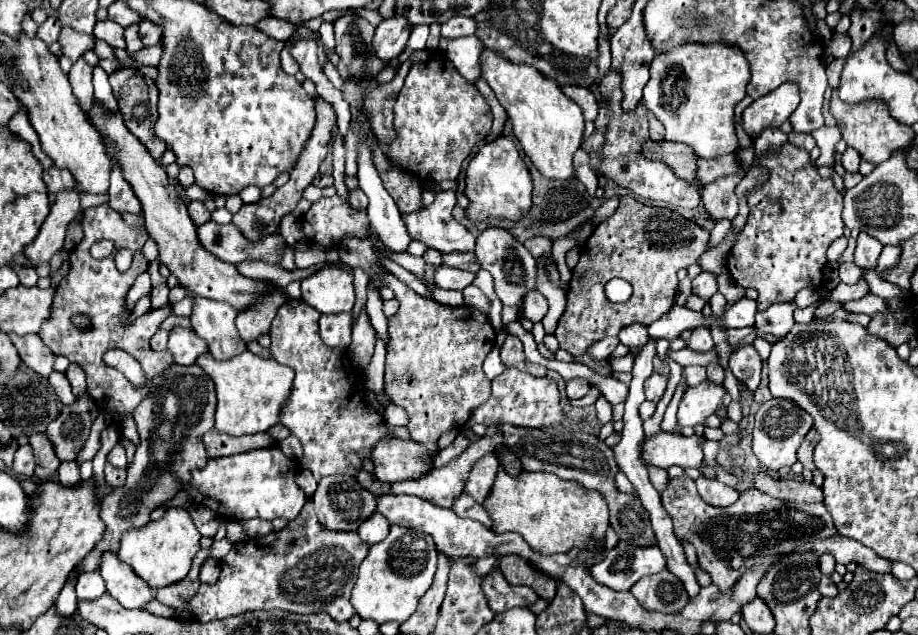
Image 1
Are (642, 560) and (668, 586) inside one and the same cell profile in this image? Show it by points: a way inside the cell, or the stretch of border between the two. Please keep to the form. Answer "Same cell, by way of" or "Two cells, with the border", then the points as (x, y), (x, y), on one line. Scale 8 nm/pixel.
Two cells, with the border (630, 591), (630, 588), (640, 578), (657, 574), (667, 569)

